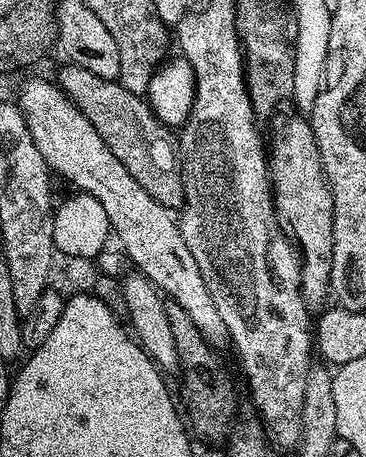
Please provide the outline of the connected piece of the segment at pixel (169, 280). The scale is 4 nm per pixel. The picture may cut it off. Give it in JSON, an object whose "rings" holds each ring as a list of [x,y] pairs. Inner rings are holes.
{"rings":[[[29,79],[21,87],[21,99],[19,106],[23,117],[27,121],[27,129],[31,129],[31,138],[39,148],[39,153],[43,153],[43,161],[48,165],[50,172],[62,175],[69,183],[77,186],[78,192],[95,197],[99,205],[103,205],[107,213],[112,234],[118,239],[120,250],[127,256],[128,262],[133,263],[138,272],[147,276],[150,281],[165,296],[166,300],[178,303],[182,309],[186,310],[191,321],[195,321],[195,327],[203,333],[203,337],[214,348],[221,349],[229,343],[227,325],[223,325],[223,317],[219,317],[219,309],[215,309],[215,301],[211,297],[211,289],[207,289],[207,281],[203,281],[203,273],[199,273],[199,265],[195,265],[195,257],[191,257],[191,249],[187,249],[187,241],[183,241],[181,236],[180,222],[175,218],[174,212],[170,208],[159,205],[131,173],[127,173],[127,165],[107,149],[103,137],[99,137],[99,132],[95,130],[95,125],[87,121],[87,117],[80,111],[71,100],[65,96],[64,91],[57,86],[56,82],[45,79]]]}

